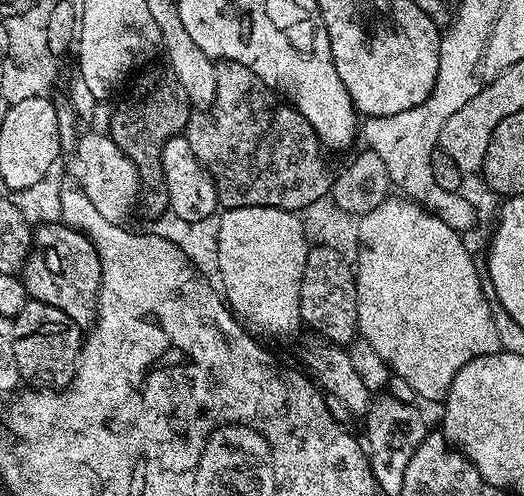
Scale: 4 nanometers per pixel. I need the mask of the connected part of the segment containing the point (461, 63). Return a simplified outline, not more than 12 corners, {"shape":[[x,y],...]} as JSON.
{"shape":[[447,30],[432,93],[360,139],[403,196],[459,233],[474,207],[432,178],[444,121],[476,97],[470,35]]}

